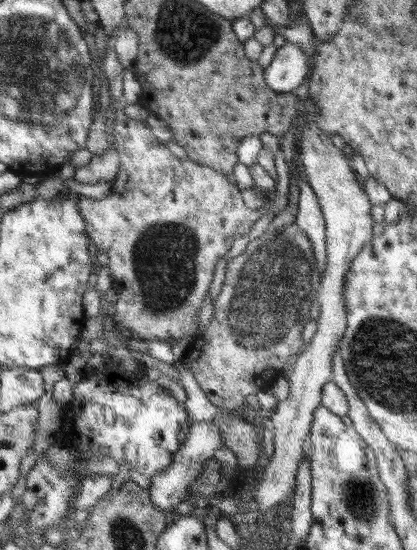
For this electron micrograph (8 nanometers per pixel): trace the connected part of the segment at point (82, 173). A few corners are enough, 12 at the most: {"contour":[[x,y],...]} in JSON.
{"contour":[[108,146],[103,156],[94,156],[77,167],[79,184],[112,181],[119,172],[118,151]]}

